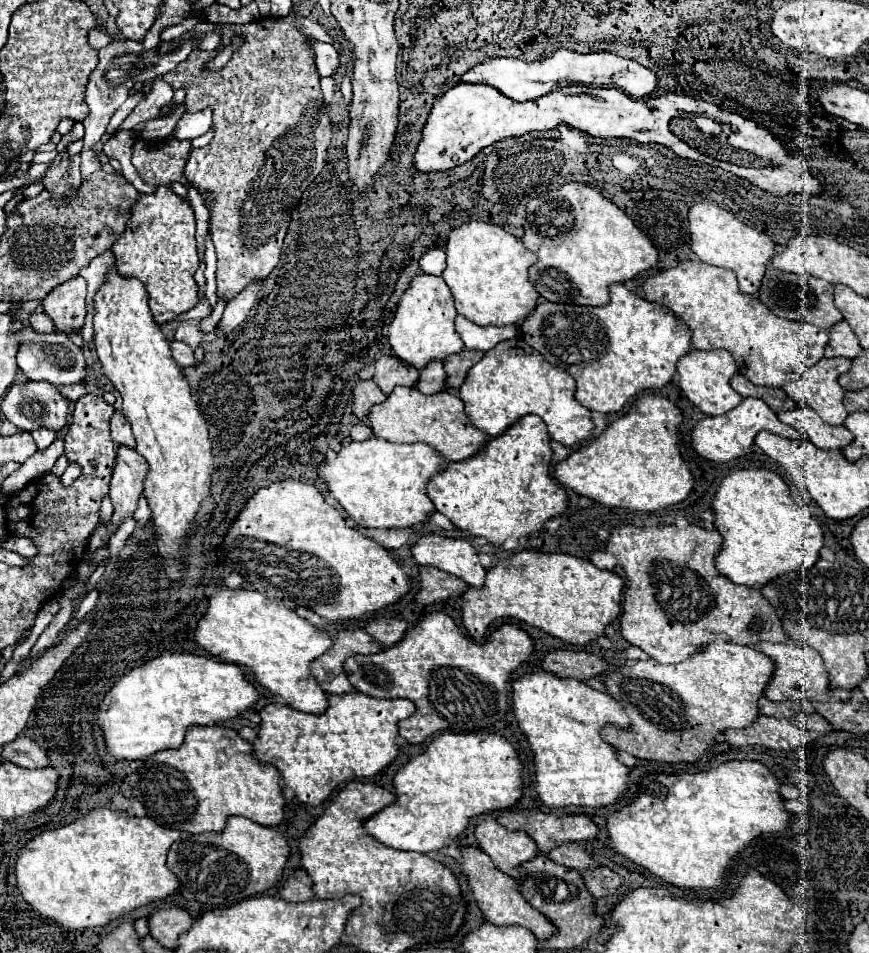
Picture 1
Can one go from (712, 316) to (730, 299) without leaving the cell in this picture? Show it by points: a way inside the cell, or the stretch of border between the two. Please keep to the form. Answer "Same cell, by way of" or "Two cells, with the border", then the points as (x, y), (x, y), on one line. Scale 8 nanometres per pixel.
Same cell, by way of (723, 312)

